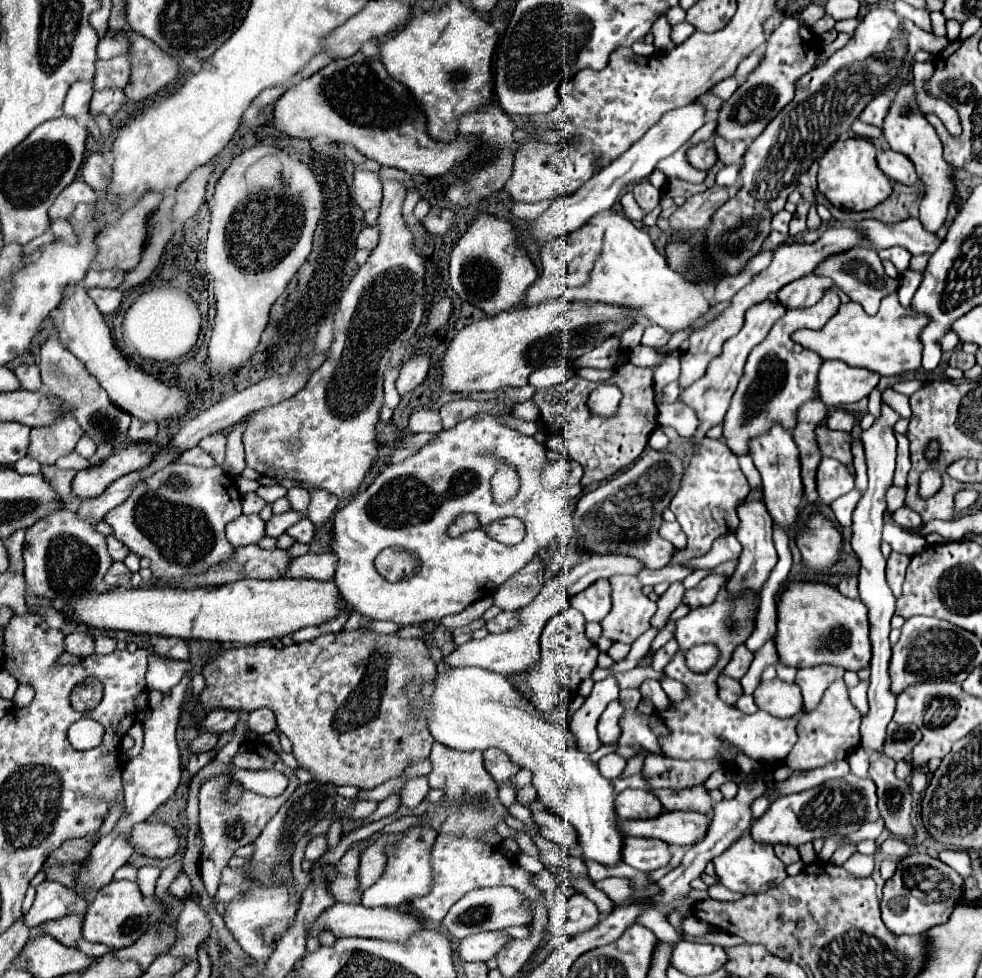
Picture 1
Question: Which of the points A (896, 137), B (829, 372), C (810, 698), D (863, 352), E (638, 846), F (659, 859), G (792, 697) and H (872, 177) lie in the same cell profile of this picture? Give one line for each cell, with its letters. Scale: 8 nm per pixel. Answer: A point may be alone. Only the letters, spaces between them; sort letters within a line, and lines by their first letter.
A
B
C
D
E F
G
H

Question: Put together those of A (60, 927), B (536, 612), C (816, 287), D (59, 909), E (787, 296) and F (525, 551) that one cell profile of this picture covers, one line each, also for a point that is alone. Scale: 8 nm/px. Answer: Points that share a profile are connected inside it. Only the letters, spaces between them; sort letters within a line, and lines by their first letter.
A
B
C E
D
F

